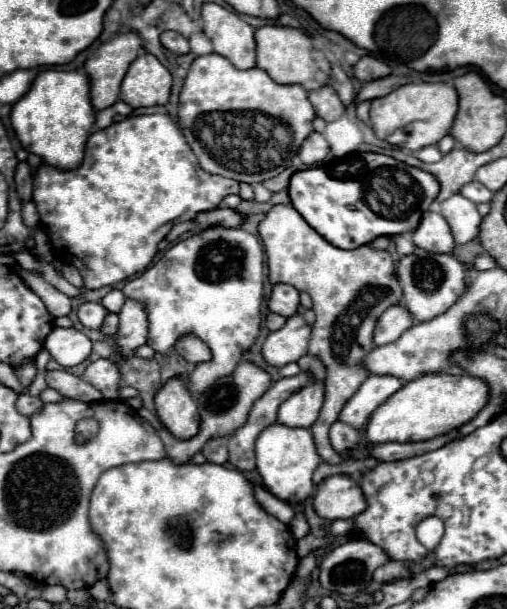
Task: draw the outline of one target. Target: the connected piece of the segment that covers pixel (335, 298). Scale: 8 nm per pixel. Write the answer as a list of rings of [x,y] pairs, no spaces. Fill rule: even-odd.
[[[291,204],[273,206],[259,224],[269,264],[271,284],[291,284],[299,292],[307,292],[313,300],[317,322],[313,326],[309,356],[317,356],[325,368],[325,400],[317,422],[311,426],[317,454],[327,464],[341,464],[343,458],[333,452],[329,442],[329,428],[337,420],[345,402],[357,392],[361,382],[369,376],[361,370],[361,356],[373,350],[373,330],[377,318],[389,308],[401,304],[401,284],[395,276],[395,264],[385,250],[361,246],[355,250],[341,250],[319,236]]]

